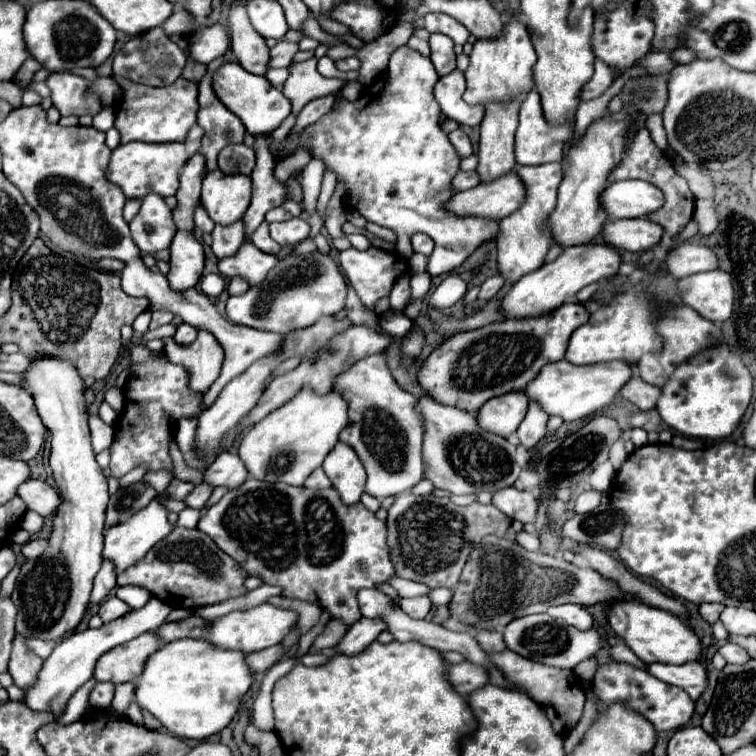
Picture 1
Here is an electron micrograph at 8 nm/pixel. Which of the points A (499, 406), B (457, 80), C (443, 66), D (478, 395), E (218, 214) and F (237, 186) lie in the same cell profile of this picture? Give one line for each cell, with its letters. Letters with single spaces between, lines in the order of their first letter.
A
B
C
D
E F

